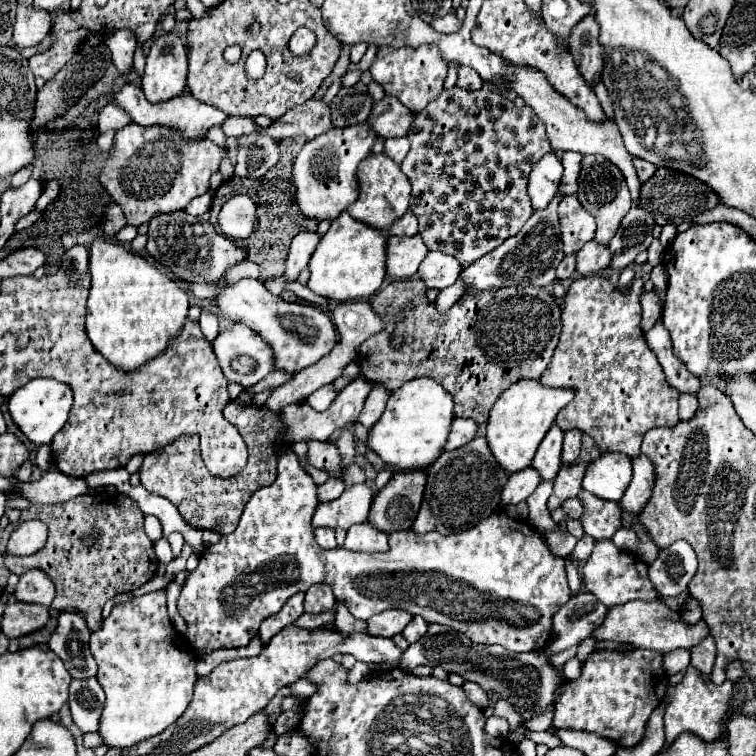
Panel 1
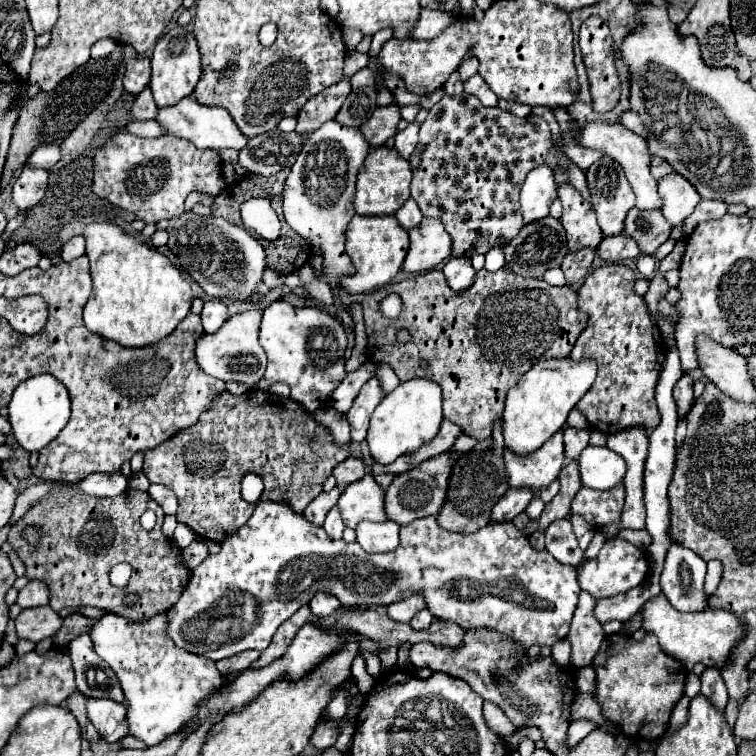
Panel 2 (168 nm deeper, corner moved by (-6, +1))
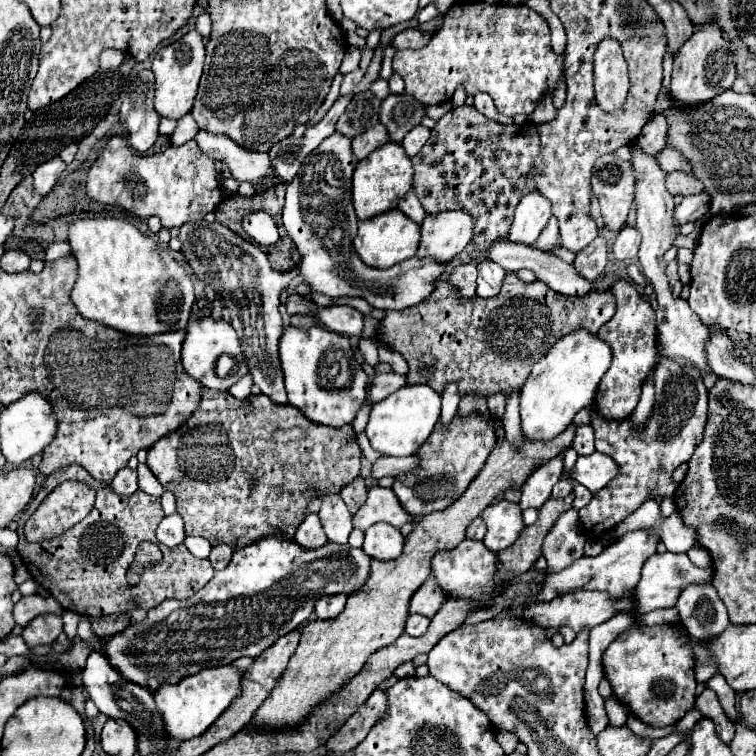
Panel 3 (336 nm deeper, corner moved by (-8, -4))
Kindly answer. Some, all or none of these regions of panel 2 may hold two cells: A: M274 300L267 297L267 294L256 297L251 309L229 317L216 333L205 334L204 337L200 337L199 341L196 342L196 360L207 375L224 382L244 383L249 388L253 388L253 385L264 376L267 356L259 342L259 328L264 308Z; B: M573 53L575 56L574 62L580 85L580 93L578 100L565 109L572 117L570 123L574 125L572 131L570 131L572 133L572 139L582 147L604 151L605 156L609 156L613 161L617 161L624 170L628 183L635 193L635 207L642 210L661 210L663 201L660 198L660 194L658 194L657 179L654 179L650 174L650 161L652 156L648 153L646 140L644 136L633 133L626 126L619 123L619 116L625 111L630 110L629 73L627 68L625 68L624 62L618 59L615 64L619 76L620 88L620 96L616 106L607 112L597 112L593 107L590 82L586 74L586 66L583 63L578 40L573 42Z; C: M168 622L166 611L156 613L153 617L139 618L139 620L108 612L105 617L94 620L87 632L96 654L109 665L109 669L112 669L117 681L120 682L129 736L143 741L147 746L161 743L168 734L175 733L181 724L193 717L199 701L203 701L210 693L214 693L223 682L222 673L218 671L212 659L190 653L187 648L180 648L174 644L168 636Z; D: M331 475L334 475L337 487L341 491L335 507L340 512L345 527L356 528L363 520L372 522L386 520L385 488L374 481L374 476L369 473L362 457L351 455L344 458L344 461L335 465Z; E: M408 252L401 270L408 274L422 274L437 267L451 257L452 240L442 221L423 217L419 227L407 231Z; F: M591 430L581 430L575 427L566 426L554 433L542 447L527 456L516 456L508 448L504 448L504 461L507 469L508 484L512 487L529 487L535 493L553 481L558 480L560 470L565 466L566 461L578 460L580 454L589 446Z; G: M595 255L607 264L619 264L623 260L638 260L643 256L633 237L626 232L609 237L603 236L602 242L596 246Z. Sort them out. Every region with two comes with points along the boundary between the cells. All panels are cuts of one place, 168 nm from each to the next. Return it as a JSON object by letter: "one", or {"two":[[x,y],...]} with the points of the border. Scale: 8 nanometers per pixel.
{"A":"one","B":{"two":[[572,118],[576,118],[581,123],[587,120],[618,122]]},"C":"one","D":{"two":[[368,473],[349,484],[341,492]]},"E":"one","F":{"two":[[563,428],[562,438],[566,460]]},"G":"one"}

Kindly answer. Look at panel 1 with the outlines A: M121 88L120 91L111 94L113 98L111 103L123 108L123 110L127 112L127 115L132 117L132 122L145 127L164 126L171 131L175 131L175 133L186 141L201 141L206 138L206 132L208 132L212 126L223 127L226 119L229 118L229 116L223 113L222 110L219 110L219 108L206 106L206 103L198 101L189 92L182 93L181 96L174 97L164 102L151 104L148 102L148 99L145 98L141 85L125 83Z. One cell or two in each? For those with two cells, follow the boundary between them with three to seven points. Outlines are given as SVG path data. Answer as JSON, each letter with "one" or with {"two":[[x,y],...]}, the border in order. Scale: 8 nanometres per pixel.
{"A":"one"}

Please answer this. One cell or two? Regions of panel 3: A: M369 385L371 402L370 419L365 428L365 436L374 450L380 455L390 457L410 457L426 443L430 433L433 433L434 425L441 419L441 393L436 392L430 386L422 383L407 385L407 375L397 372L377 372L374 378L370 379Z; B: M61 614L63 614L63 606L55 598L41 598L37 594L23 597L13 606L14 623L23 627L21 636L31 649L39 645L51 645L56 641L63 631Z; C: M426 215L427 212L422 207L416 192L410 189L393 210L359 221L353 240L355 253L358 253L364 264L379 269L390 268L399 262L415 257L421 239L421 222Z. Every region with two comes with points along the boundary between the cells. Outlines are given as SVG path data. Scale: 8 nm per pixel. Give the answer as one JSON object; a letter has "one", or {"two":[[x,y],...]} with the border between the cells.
{"A":{"two":[[407,385],[399,387],[385,398],[373,404]]},"B":{"two":[[60,615],[53,612],[42,613],[34,617],[23,627]]},"C":{"two":[[397,207],[413,221],[420,224]]}}

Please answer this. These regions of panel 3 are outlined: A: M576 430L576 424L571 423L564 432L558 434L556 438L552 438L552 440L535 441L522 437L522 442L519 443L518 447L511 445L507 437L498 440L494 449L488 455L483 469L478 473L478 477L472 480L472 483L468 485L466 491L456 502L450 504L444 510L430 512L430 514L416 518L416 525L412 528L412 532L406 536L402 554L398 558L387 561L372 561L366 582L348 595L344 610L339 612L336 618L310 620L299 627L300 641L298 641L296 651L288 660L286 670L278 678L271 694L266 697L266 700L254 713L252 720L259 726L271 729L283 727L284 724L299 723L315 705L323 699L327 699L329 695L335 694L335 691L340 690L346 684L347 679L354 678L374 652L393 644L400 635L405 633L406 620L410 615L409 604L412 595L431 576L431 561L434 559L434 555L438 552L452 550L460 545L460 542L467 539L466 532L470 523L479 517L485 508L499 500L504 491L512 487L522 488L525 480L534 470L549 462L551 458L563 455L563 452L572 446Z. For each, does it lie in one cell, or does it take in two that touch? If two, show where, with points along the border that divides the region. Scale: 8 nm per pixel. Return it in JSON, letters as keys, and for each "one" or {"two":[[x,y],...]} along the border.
{"A":"one"}

